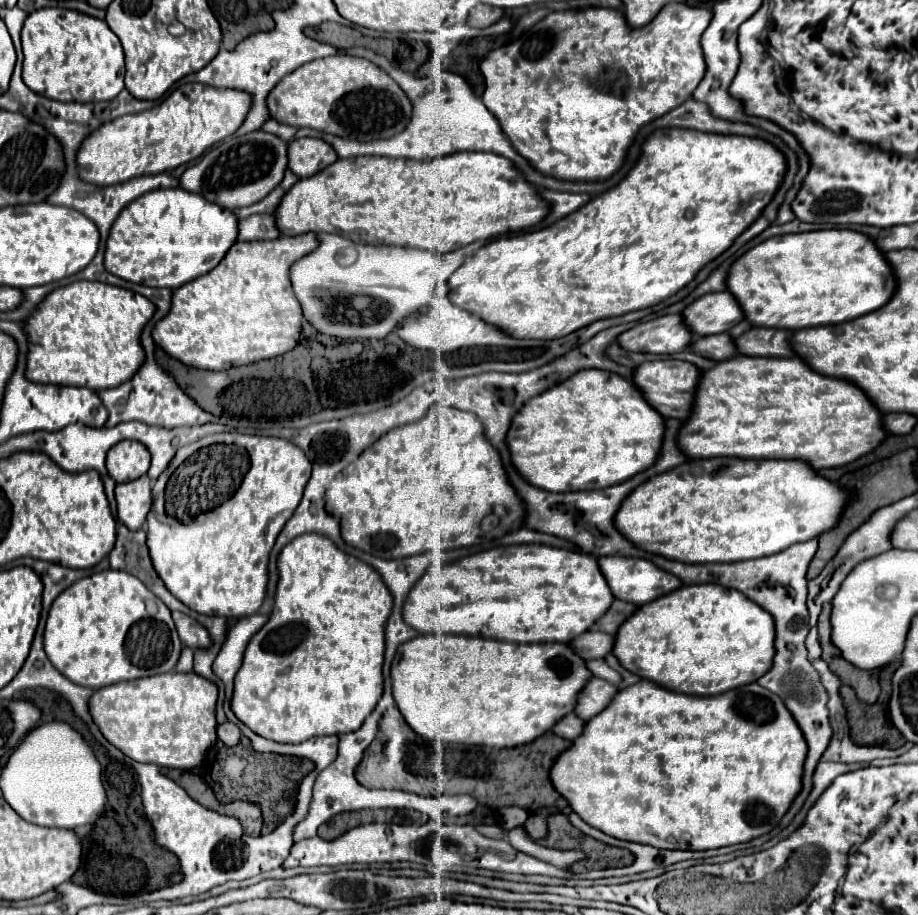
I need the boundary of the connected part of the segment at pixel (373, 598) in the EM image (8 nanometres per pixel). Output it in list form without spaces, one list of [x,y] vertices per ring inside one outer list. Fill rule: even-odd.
[[[304,533],[304,535],[296,537],[294,541],[290,541],[278,557],[278,571],[280,571],[280,581],[278,581],[278,591],[276,591],[276,599],[274,599],[274,611],[272,611],[268,623],[250,639],[250,643],[246,647],[242,667],[234,679],[232,711],[254,733],[258,733],[266,739],[278,741],[278,743],[302,743],[316,735],[342,735],[342,733],[360,729],[360,725],[364,723],[364,717],[368,717],[368,713],[372,713],[372,709],[376,707],[376,701],[380,701],[380,693],[384,691],[384,677],[382,677],[384,649],[386,649],[384,627],[386,627],[386,621],[392,615],[392,607],[394,607],[392,593],[388,591],[388,587],[384,585],[384,581],[376,573],[376,569],[372,569],[368,563],[360,561],[358,557],[348,555],[346,551],[338,549],[334,541],[328,541],[328,537],[320,537],[318,533],[308,533],[308,535]]]

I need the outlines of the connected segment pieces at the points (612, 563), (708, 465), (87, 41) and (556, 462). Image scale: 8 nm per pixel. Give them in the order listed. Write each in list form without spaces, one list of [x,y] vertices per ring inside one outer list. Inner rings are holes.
[[[598,557],[598,565],[600,565],[600,569],[602,569],[614,597],[622,599],[622,601],[630,601],[634,605],[650,603],[656,597],[662,597],[662,595],[672,593],[678,587],[682,587],[682,581],[676,575],[666,573],[664,569],[656,567],[648,559],[638,559],[638,557]]]
[[[708,457],[690,459],[636,487],[624,499],[614,523],[634,545],[666,559],[680,563],[732,563],[780,553],[800,541],[820,537],[824,529],[836,527],[844,501],[848,501],[848,493],[840,485],[832,485],[832,481],[820,477],[808,461]]]
[[[38,9],[30,13],[22,29],[24,83],[56,101],[110,101],[124,89],[124,49],[110,27],[90,15],[72,9]]]
[[[584,369],[538,397],[532,397],[532,401],[526,401],[512,419],[506,443],[514,467],[528,479],[528,483],[546,491],[586,491],[618,485],[620,481],[652,467],[660,455],[662,437],[664,419],[644,401],[644,397],[640,397],[640,393],[636,393],[632,381],[618,373]]]

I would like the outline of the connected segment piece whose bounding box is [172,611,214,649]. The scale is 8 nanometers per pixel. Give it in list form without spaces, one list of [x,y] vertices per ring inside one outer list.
[[[180,611],[172,613],[172,617],[174,617],[174,623],[176,623],[178,635],[180,635],[180,639],[186,647],[190,647],[190,649],[208,649],[208,647],[212,647],[214,641],[210,637],[210,633],[196,619],[192,619],[192,617],[188,617]]]

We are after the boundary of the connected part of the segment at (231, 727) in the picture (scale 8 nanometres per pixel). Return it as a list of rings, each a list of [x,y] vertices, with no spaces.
[[[234,723],[218,725],[218,739],[224,741],[226,745],[238,745],[240,737],[242,737],[242,733],[240,733],[238,725],[234,725]]]

